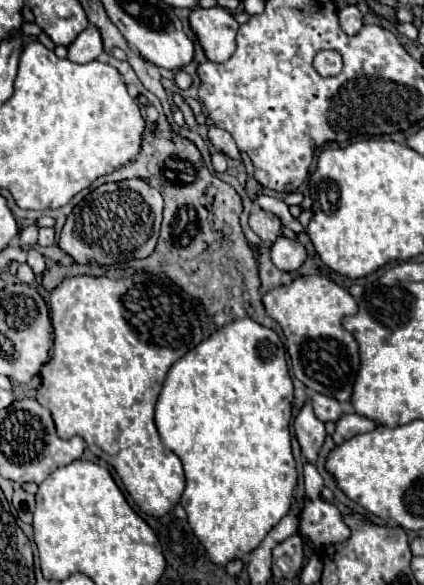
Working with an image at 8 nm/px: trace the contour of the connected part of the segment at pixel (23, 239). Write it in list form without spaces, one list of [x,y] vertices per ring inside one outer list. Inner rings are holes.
[[[32,224],[20,232],[18,244],[34,244],[38,240],[38,224]]]

